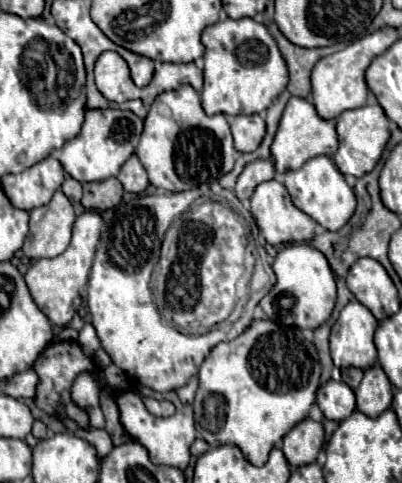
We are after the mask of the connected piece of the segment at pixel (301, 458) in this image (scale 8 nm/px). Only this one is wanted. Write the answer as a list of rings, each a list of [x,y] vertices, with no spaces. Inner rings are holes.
[[[302,419],[290,433],[284,437],[284,455],[290,465],[300,467],[314,463],[324,443],[324,429],[314,419]]]

